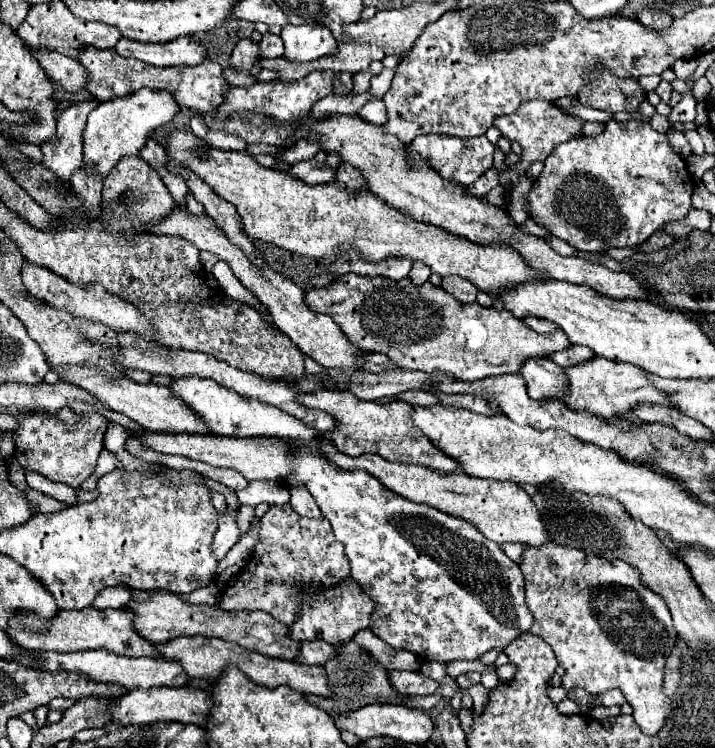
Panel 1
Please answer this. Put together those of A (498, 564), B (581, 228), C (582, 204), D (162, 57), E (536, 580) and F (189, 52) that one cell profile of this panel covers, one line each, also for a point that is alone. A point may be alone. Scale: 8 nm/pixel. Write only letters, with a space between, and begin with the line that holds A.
A
B C
D F
E

